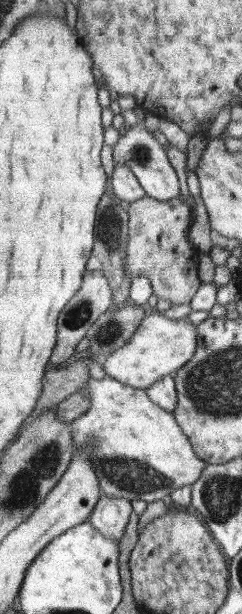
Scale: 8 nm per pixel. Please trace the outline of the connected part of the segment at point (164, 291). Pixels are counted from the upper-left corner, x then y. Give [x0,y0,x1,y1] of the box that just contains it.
[124,196,203,305]

